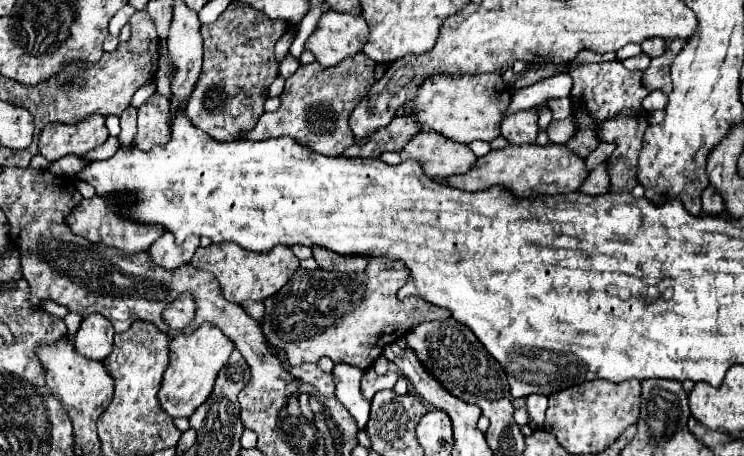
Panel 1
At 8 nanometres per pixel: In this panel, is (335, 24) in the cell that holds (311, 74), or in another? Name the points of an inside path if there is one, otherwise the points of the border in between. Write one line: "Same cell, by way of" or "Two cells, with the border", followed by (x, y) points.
Two cells, with the border (316, 61), (320, 62), (325, 68), (330, 68), (340, 64), (345, 58), (356, 56), (359, 52), (363, 51)

